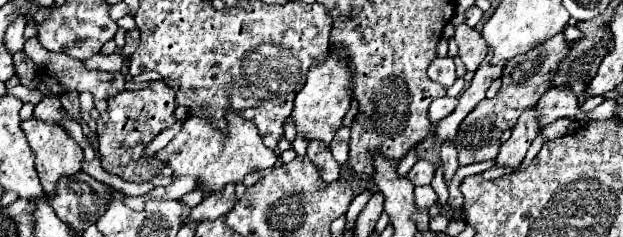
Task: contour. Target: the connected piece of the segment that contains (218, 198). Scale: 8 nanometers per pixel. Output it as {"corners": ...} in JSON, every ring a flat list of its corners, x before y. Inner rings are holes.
{"corners":[[226,185,222,191,212,193,206,197,200,205,196,205,186,221,214,221,222,215,226,215,234,205,236,205,236,195,234,195,236,185]]}

